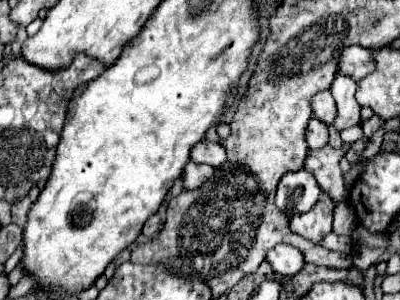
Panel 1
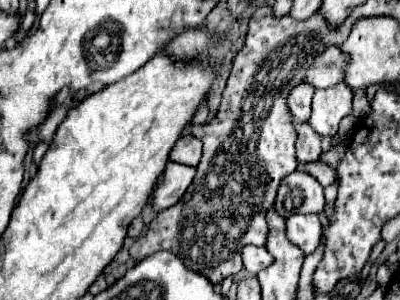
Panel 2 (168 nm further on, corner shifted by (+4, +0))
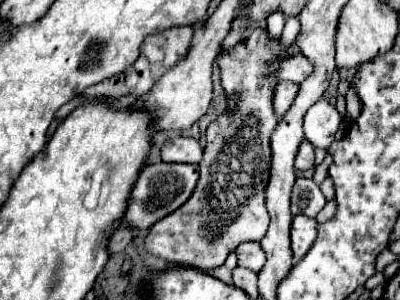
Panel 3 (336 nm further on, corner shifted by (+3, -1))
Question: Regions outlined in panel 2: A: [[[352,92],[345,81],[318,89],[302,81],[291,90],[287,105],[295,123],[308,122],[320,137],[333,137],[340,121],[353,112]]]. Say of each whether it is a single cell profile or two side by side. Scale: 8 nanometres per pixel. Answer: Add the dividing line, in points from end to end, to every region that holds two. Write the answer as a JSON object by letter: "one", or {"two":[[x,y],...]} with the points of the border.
{"A":{"two":[[317,89],[313,92],[311,98],[308,121]]}}

